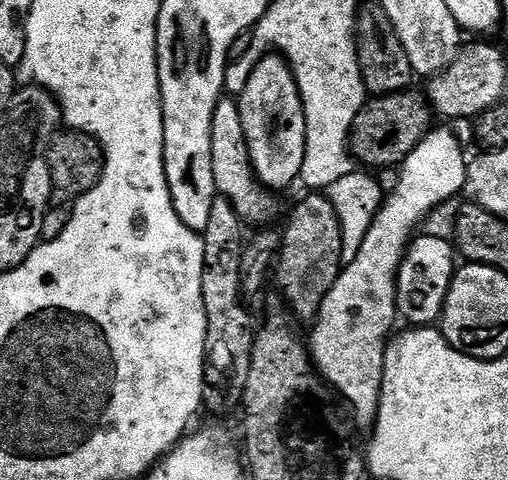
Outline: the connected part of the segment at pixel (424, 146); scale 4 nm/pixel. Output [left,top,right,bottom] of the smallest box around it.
[310,128,468,426]

